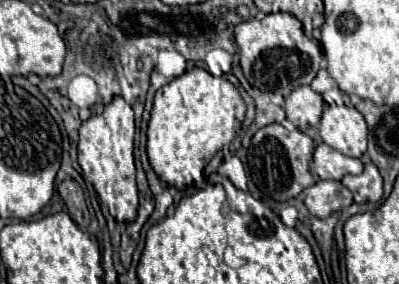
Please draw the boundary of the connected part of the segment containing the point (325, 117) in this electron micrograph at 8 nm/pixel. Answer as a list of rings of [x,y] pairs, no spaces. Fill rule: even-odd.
[[[328,105],[322,113],[320,137],[332,149],[358,159],[366,153],[368,127],[364,117],[354,107]]]

